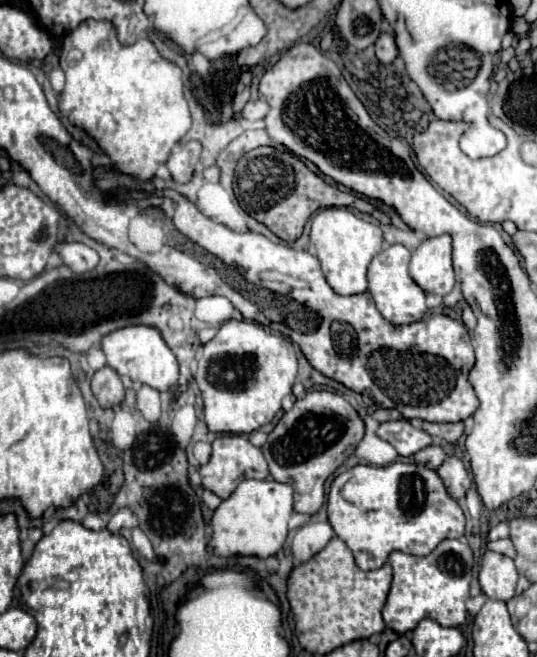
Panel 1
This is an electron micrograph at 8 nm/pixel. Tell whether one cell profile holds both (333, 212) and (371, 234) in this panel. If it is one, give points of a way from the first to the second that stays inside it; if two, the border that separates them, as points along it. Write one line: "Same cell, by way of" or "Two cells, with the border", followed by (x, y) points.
Same cell, by way of (357, 235)

